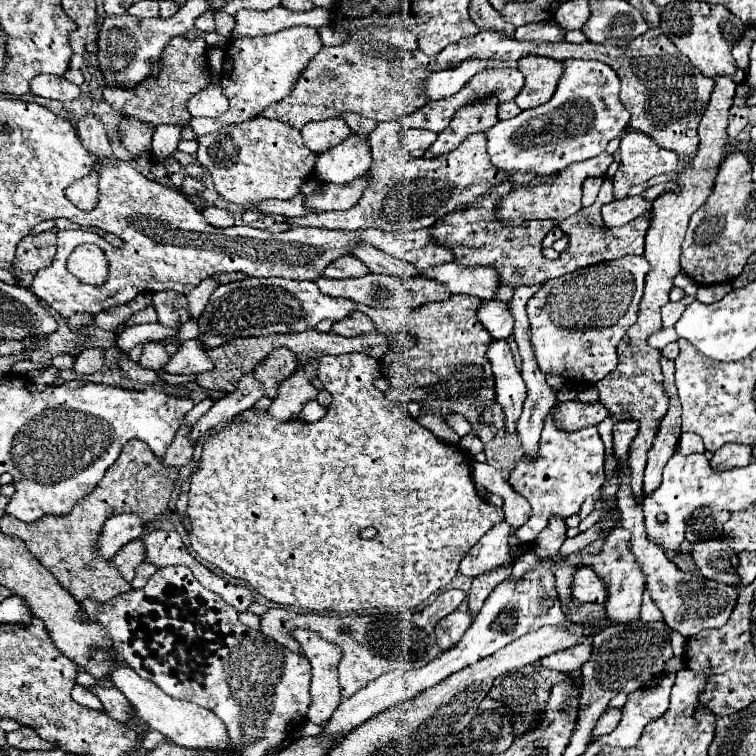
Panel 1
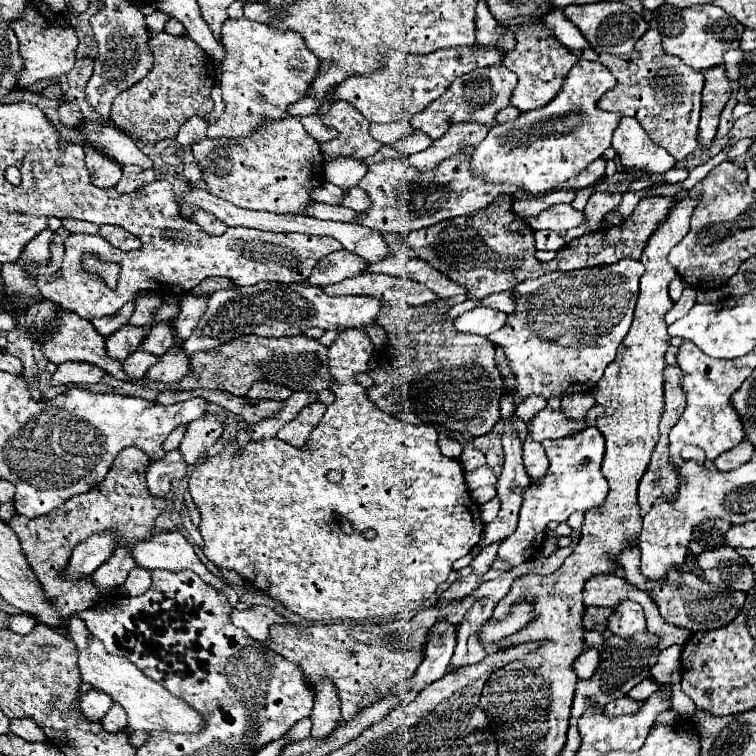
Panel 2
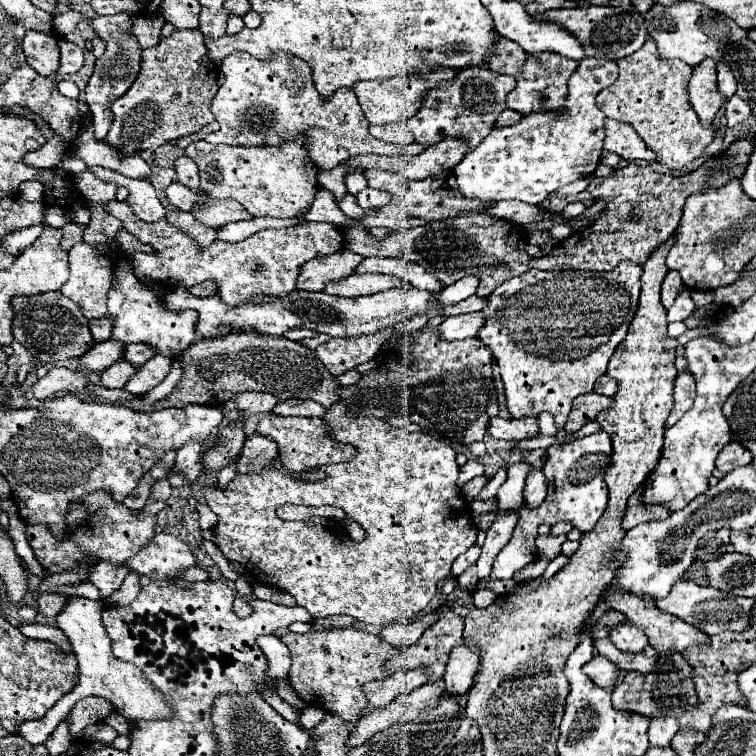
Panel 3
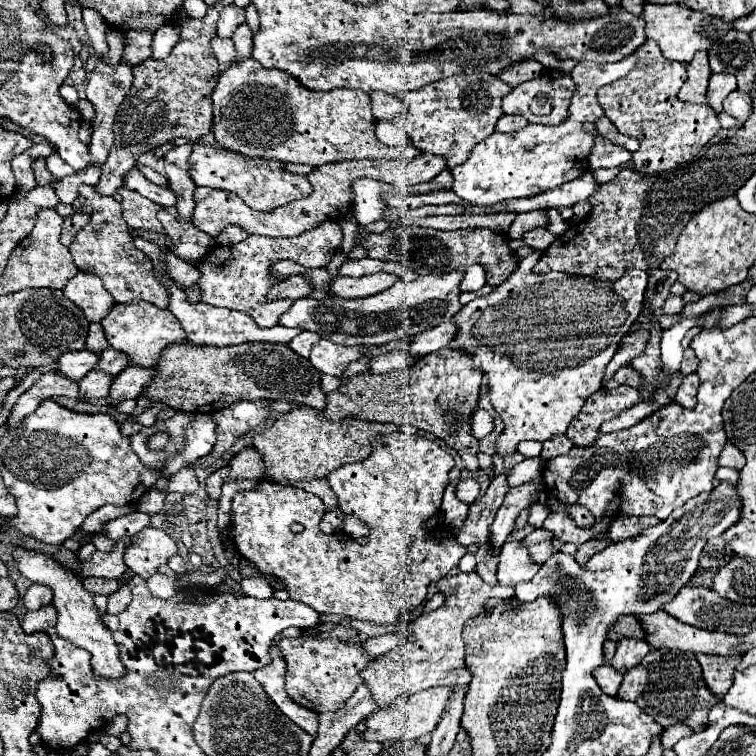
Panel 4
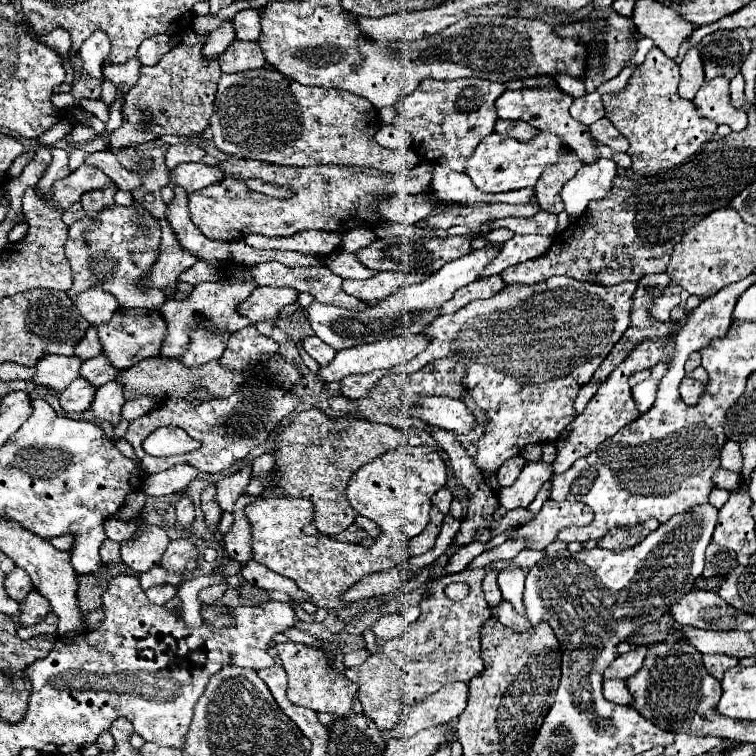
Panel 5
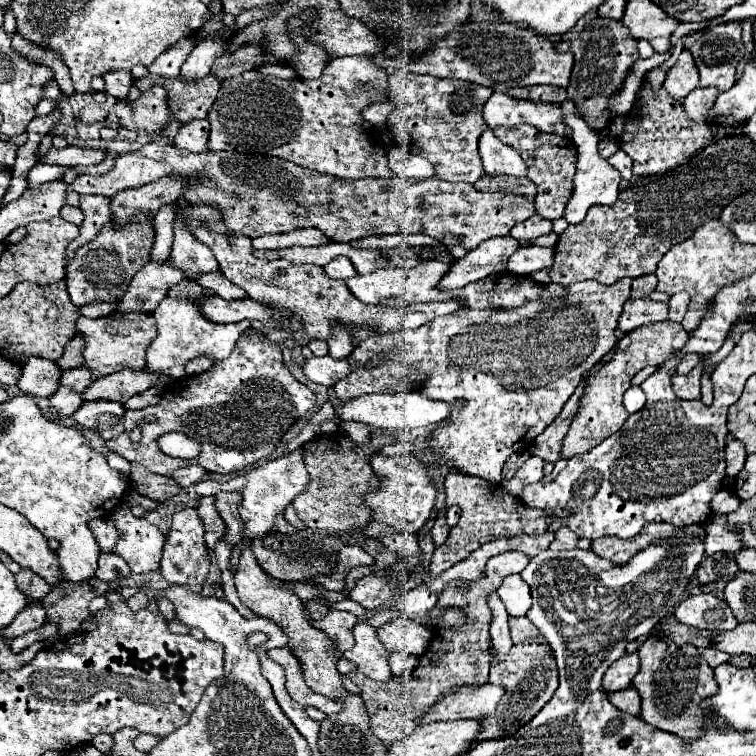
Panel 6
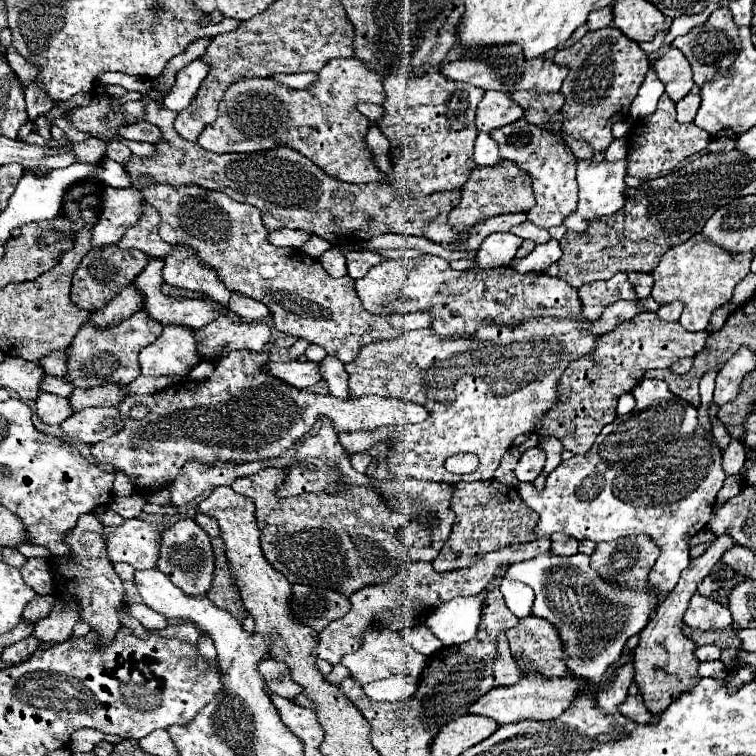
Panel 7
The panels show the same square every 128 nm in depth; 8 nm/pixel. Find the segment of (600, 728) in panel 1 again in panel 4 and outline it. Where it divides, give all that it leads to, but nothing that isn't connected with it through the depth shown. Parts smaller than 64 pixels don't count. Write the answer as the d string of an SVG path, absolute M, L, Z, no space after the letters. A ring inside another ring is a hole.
M668 648L652 650L636 668L630 668L624 674L616 698L636 702L662 728L682 722L688 724L694 732L702 732L706 728L708 712L718 702L718 698L706 688L702 678L702 668L694 658L694 654Z

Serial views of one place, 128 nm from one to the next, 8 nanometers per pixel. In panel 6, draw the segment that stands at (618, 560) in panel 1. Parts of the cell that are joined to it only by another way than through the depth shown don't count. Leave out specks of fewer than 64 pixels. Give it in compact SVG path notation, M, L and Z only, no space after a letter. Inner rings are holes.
M624 654L620 660L616 660L604 674L604 690L606 694L618 692L630 686L632 678L638 674L640 668L640 658L638 654Z

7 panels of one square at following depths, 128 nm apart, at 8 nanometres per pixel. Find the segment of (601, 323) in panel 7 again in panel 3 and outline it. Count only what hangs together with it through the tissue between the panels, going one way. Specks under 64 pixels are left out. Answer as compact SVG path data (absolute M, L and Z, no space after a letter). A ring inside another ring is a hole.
M684 288L680 292L680 296L676 298L674 306L668 310L668 322L676 322L676 320L686 320L692 312L696 310L692 298L690 298L690 288Z

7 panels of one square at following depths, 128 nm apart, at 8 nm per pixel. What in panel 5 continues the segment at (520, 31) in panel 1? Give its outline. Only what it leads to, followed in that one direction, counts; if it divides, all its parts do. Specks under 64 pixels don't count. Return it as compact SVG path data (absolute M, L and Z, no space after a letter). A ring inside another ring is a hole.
M526 88L526 90L514 90L514 92L508 90L496 100L496 112L498 112L498 118L524 120L524 122L532 124L538 130L548 130L548 132L558 134L568 144L568 148L578 154L578 158L584 164L594 164L598 158L608 158L608 160L613 160L618 166L630 169L632 160L626 152L616 152L616 150L608 148L608 146L596 142L588 134L588 128L570 116L568 110L570 110L572 102L574 102L574 98L570 94L566 94L564 90L560 90L560 88L548 88L548 90L546 88Z

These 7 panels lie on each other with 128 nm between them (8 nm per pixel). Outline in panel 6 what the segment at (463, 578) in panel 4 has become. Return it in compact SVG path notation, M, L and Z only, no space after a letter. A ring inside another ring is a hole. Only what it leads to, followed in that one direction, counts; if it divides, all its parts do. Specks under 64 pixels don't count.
M504 552L498 556L492 556L486 564L486 572L480 580L468 584L470 590L466 594L462 594L458 588L454 588L456 584L448 584L448 588L444 588L444 592L440 592L438 602L434 606L434 610L430 610L430 626L432 626L432 642L428 646L428 652L424 652L418 658L418 664L414 668L414 676L410 676L410 672L402 674L402 676L392 676L392 680L386 682L376 682L364 674L360 674L358 670L350 672L348 678L360 688L360 696L364 700L364 706L370 714L370 724L372 724L372 732L386 742L388 746L392 746L396 740L404 738L404 726L414 728L414 722L428 712L428 708L442 698L446 692L460 688L460 686L468 686L468 684L486 684L488 682L488 670L490 670L490 652L488 652L488 644L490 644L490 620L492 620L492 612L486 604L486 598L490 592L498 590L498 586L502 584L502 580L508 574L518 574L522 568L526 568L530 562L528 556L520 554L520 552ZM448 608L458 608L462 610L462 614L466 616L466 624L460 630L452 630L446 626L438 626L438 618L444 610Z

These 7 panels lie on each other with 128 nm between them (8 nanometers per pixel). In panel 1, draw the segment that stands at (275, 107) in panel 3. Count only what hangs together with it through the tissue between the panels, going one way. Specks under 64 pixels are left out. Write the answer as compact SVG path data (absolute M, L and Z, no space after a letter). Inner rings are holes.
M294 26L276 34L230 40L220 74L222 90L230 100L230 108L218 118L192 118L190 128L196 136L204 136L220 130L222 126L240 124L256 118L266 106L290 94L292 86L296 84L296 78L320 48L322 44L318 38L318 30L310 26ZM346 112L346 114L342 114L340 118L350 126L350 130L352 130L354 134L362 134L364 138L368 138L368 134L376 128L376 122L374 122L374 120L368 120L368 118L364 118L364 116L356 116L356 114L352 114L352 112Z

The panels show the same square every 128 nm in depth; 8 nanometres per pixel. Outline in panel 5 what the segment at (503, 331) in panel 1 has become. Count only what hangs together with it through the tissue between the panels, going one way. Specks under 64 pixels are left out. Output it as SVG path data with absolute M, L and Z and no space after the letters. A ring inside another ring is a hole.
M420 332L420 334L412 334L412 336L398 336L398 338L386 338L374 344L360 344L356 348L348 348L348 350L340 350L336 354L336 358L332 360L332 364L320 368L320 376L326 382L334 382L334 380L342 380L350 374L358 374L358 372L372 372L378 368L392 368L396 364L404 364L408 360L412 360L414 356L418 356L424 348L428 348L428 334Z

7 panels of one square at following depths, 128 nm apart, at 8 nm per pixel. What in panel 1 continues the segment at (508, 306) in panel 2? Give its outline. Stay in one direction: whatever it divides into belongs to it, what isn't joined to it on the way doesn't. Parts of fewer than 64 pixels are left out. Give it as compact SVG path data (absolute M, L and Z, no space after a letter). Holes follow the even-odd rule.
M544 282L540 284L534 284L534 286L520 286L516 288L514 292L514 298L510 300L510 312L514 314L514 330L513 336L518 346L518 352L522 358L521 374L524 376L524 382L526 382L526 388L528 388L528 394L526 394L526 402L524 402L524 410L522 410L522 416L518 418L516 422L516 430L518 430L518 436L524 444L524 454L526 456L534 456L538 452L538 440L540 440L540 432L542 432L542 424L544 424L544 418L546 414L550 414L550 410L556 406L556 388L548 386L546 384L546 378L544 374L540 374L540 368L536 368L536 358L534 358L534 348L532 348L532 342L530 342L530 336L528 336L528 316L526 316L526 302L532 298L532 294L536 294L540 290Z

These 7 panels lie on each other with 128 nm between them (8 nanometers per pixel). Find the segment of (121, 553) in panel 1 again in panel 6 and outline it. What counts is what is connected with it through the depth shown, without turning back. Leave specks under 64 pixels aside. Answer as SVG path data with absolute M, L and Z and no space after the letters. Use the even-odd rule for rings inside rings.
M94 578L82 582L64 582L44 596L42 606L48 612L48 622L56 622L60 636L74 636L80 624L90 616L90 600L108 592L108 584Z

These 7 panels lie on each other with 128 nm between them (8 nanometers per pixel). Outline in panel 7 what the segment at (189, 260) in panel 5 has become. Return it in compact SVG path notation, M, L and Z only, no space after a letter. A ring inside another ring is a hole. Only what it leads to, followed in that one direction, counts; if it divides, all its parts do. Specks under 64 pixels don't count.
M130 284L128 288L124 288L124 292L120 292L120 296L116 296L106 308L102 310L96 310L90 314L90 320L100 326L100 328L106 328L106 326L114 326L126 318L130 318L136 310L140 310L144 306L144 296L140 294L140 290Z

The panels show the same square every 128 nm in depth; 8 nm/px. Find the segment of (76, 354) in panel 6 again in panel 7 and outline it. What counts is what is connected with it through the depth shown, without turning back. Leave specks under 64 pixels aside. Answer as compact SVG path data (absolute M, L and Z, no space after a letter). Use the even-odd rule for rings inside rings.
M68 350L52 352L40 360L40 366L44 368L44 372L50 376L58 376L58 378L62 378L66 374L66 370L68 370L66 364L68 364Z

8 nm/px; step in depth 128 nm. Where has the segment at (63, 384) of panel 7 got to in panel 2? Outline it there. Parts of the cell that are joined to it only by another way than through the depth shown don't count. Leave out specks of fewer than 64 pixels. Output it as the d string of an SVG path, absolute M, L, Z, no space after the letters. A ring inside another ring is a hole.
M162 321L150 328L146 340L142 342L142 350L152 352L156 356L162 356L174 346L174 337L175 334L169 321Z

